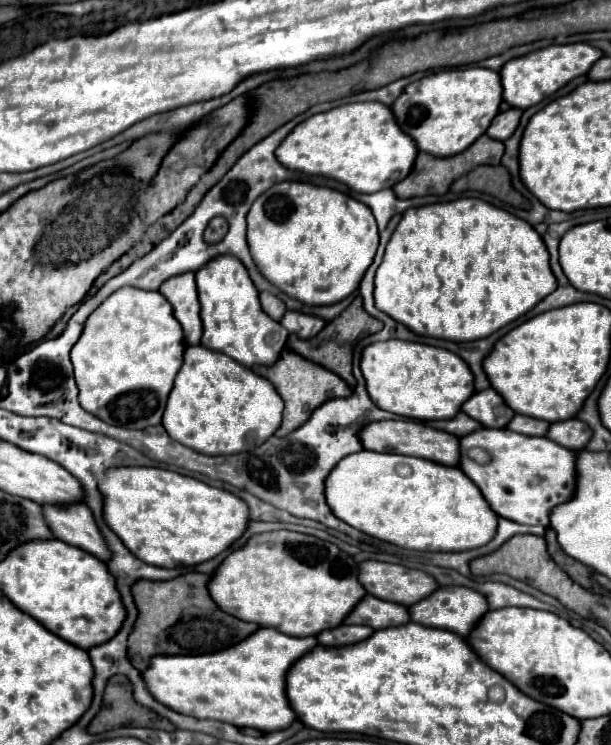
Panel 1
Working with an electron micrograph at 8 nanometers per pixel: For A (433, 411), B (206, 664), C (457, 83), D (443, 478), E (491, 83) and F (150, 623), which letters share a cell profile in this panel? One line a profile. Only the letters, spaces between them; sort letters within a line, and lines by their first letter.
A
B
C E
D
F

